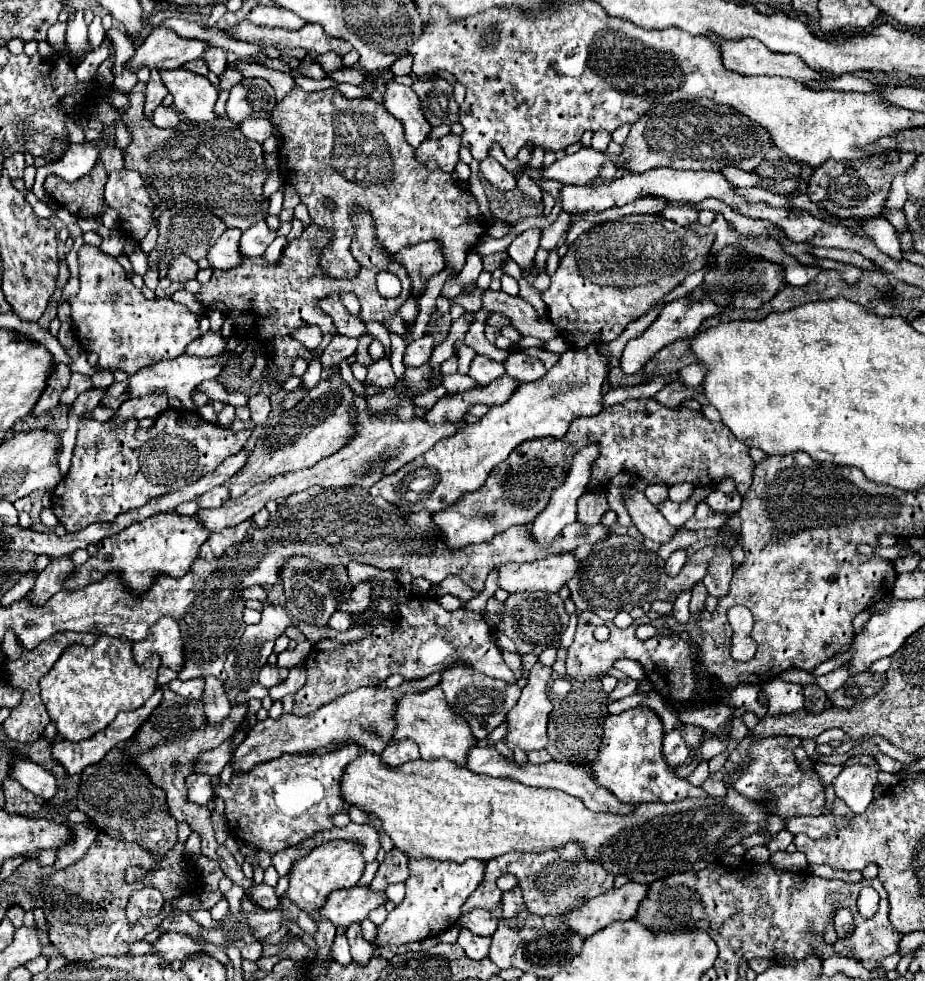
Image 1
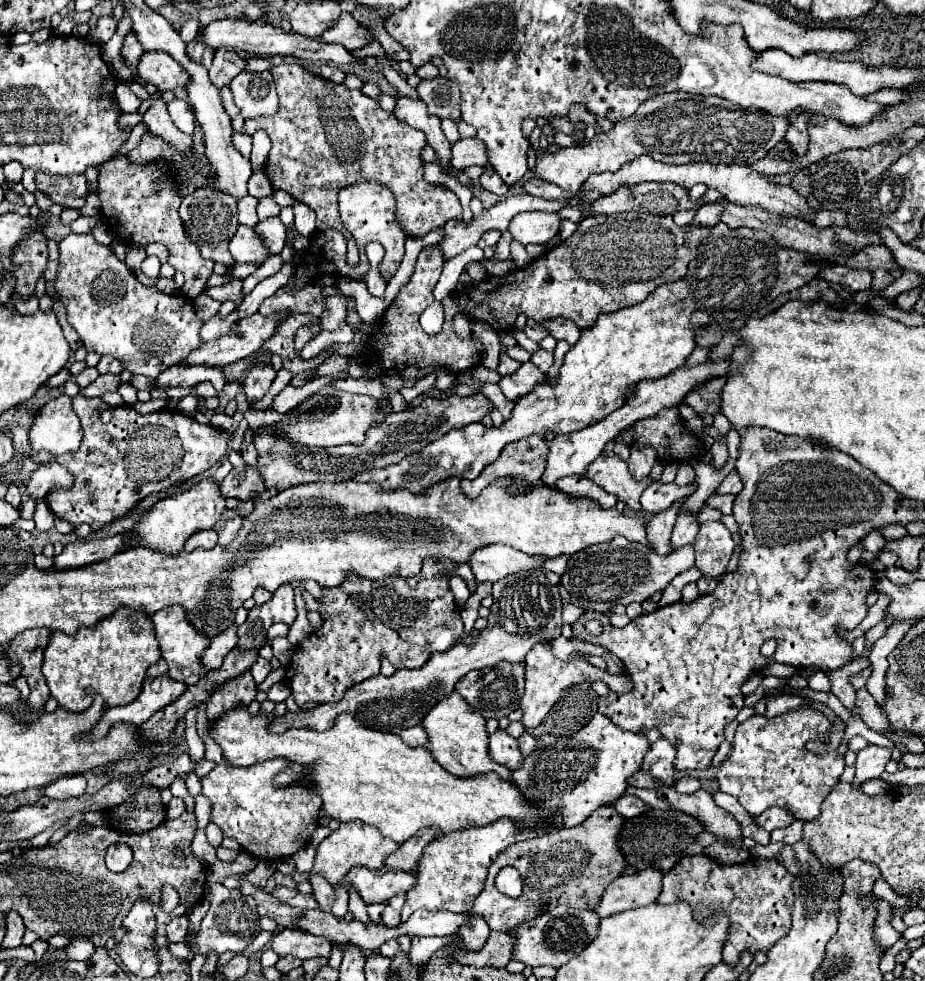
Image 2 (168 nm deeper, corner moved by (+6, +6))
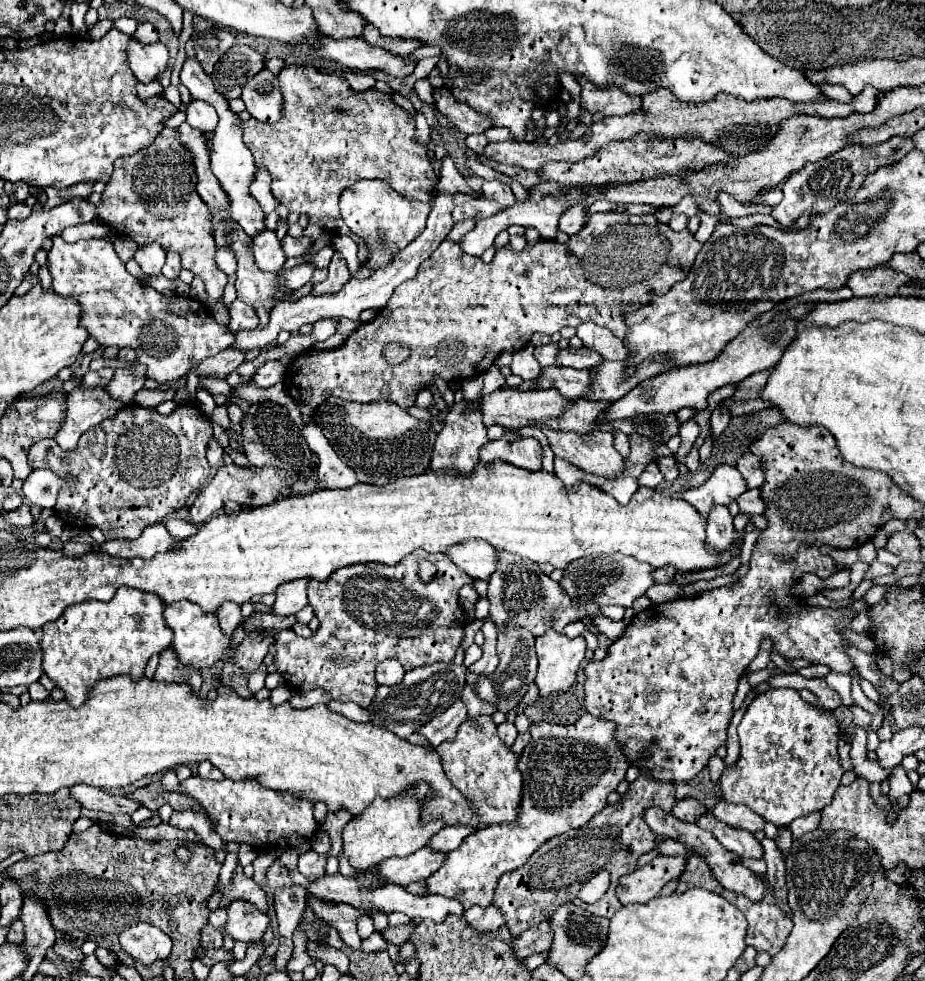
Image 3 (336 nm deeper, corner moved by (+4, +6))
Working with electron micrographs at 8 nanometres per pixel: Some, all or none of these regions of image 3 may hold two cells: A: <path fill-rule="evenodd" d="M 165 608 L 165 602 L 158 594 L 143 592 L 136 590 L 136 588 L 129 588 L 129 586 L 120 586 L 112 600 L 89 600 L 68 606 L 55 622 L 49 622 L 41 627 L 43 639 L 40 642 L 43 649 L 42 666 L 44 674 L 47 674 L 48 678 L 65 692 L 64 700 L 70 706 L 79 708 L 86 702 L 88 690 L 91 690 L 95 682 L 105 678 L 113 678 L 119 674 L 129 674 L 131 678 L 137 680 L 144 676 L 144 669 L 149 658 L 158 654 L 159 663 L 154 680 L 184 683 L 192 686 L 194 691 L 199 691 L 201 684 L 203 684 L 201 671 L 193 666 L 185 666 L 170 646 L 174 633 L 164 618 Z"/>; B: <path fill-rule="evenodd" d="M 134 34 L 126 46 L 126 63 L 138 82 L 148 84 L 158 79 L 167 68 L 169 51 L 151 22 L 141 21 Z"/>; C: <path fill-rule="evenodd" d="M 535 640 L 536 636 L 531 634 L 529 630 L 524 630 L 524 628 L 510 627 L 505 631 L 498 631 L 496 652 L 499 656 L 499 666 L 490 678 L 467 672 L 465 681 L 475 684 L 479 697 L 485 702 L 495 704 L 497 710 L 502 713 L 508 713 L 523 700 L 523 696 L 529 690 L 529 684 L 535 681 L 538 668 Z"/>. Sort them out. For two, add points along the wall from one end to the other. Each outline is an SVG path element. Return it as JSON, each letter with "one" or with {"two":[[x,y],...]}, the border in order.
{"A":"one","B":{"two":[[134,36],[140,43],[159,41]]},"C":"one"}

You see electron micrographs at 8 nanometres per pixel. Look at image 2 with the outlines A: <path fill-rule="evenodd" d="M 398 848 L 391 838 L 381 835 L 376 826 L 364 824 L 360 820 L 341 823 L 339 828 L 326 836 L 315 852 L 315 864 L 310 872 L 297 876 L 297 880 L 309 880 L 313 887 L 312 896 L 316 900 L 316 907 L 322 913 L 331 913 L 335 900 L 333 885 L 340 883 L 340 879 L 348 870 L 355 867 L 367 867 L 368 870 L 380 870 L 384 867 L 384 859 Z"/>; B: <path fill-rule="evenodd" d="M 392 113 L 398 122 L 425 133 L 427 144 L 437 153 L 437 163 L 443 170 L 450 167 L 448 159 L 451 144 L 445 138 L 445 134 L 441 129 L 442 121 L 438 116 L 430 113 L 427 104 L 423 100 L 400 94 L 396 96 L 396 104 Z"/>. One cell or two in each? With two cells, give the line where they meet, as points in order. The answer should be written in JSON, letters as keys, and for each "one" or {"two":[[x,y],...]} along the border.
{"A":{"two":[[308,879],[319,874],[332,885]]},"B":"one"}

